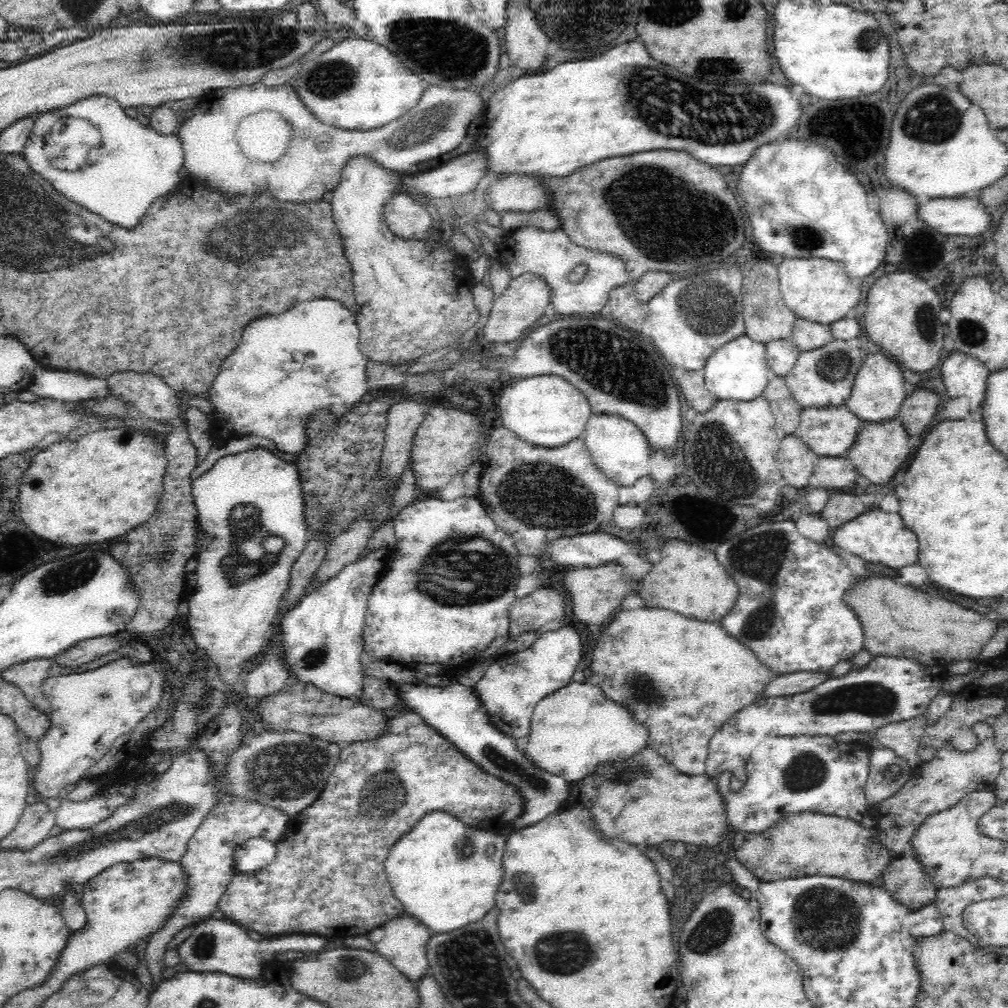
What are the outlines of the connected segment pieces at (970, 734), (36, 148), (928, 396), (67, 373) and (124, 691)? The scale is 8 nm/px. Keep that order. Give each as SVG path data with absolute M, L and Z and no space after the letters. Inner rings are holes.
M968 685L960 690L953 698L950 708L944 714L938 716L935 724L928 725L918 746L918 756L922 762L928 762L941 749L945 742L954 742L954 749L971 751L977 745L978 739L973 727L989 716L997 716L1004 712L1007 698L999 691L998 687L981 687L980 685Z
M95 96L79 99L70 107L40 113L35 116L22 156L33 172L50 182L54 190L68 200L108 220L110 224L128 229L138 224L146 209L158 197L168 196L180 188L181 180L178 178L178 172L182 170L184 153L180 148L180 140L176 136L160 136L152 128L140 126L137 120L128 118L124 112L118 101L113 98ZM62 112L88 120L102 132L102 148L106 152L102 152L100 148L100 160L82 171L64 172L52 168L44 152L46 138L52 126L59 120L63 120Z
M918 388L904 399L899 413L900 420L909 436L922 436L926 428L931 428L931 422L939 408L940 395L933 390Z
M36 364L30 391L62 402L85 404L109 396L107 379L90 377L75 370L52 370Z
M126 656L94 670L45 678L41 689L51 703L52 712L49 714L48 730L37 740L40 760L32 771L37 796L40 799L64 796L65 786L75 785L82 779L87 770L109 751L119 736L129 734L158 706L168 679L166 676L170 674L171 670L167 664L158 657L154 660L148 658L146 662L137 662Z

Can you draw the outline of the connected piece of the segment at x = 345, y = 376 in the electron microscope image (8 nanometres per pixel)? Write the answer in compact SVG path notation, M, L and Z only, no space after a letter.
M317 298L310 299L306 302L295 303L293 307L290 307L287 311L283 311L282 314L266 315L265 317L255 319L254 322L251 322L243 330L242 338L238 346L222 361L220 368L218 368L216 378L212 380L212 387L206 395L210 402L212 402L213 408L217 413L219 418L218 424L224 432L230 431L232 434L236 434L237 438L259 436L260 438L268 439L273 444L273 452L278 451L284 452L284 454L296 455L300 450L305 449L306 442L308 441L308 432L306 432L305 426L308 425L308 418L314 412L327 409L327 412L332 413L335 417L341 417L342 414L348 413L357 404L357 401L366 394L366 391L370 389L366 382L366 363L368 362L368 358L359 350L358 343L359 326L354 315L351 315L347 307L340 301L332 300L331 298Z

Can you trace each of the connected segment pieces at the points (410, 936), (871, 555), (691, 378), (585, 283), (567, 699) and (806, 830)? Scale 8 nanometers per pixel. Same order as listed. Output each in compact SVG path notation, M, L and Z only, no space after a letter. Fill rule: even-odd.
M402 910L400 916L394 917L377 929L365 934L373 950L378 951L386 957L402 974L410 981L417 984L428 972L430 972L429 962L426 956L426 945L434 936L434 933L426 925L420 924L411 914Z
M871 508L866 514L844 522L829 536L834 545L850 554L862 556L867 562L878 562L893 569L917 563L918 542L914 532L900 520L898 514L884 514L880 508Z
M703 369L684 370L684 374L678 378L678 386L688 400L688 404L698 413L705 413L717 400L714 394L711 394L706 388L704 382Z
M539 227L506 228L503 241L498 247L498 261L506 267L510 277L521 274L538 275L550 287L550 310L564 316L577 317L580 314L599 314L609 300L613 287L624 285L629 279L627 266L618 256L586 249L574 244L562 229L542 230ZM578 264L586 264L587 272L578 282L568 279L568 273Z
M572 681L535 706L531 716L531 733L523 752L539 769L574 782L582 780L586 774L591 773L590 770L594 770L594 766L600 766L602 762L616 762L638 754L638 751L648 747L647 739L646 727L639 725L631 712L621 704L608 700L597 684Z
M811 812L787 815L773 827L758 833L739 832L733 844L735 859L756 879L766 882L819 874L875 884L891 861L890 851L880 844L872 828L863 827L850 817Z

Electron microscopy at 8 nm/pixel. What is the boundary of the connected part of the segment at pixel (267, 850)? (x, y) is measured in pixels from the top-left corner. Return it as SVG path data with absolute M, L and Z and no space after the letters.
M262 837L250 838L235 848L235 871L253 873L269 866L277 853L277 843Z

